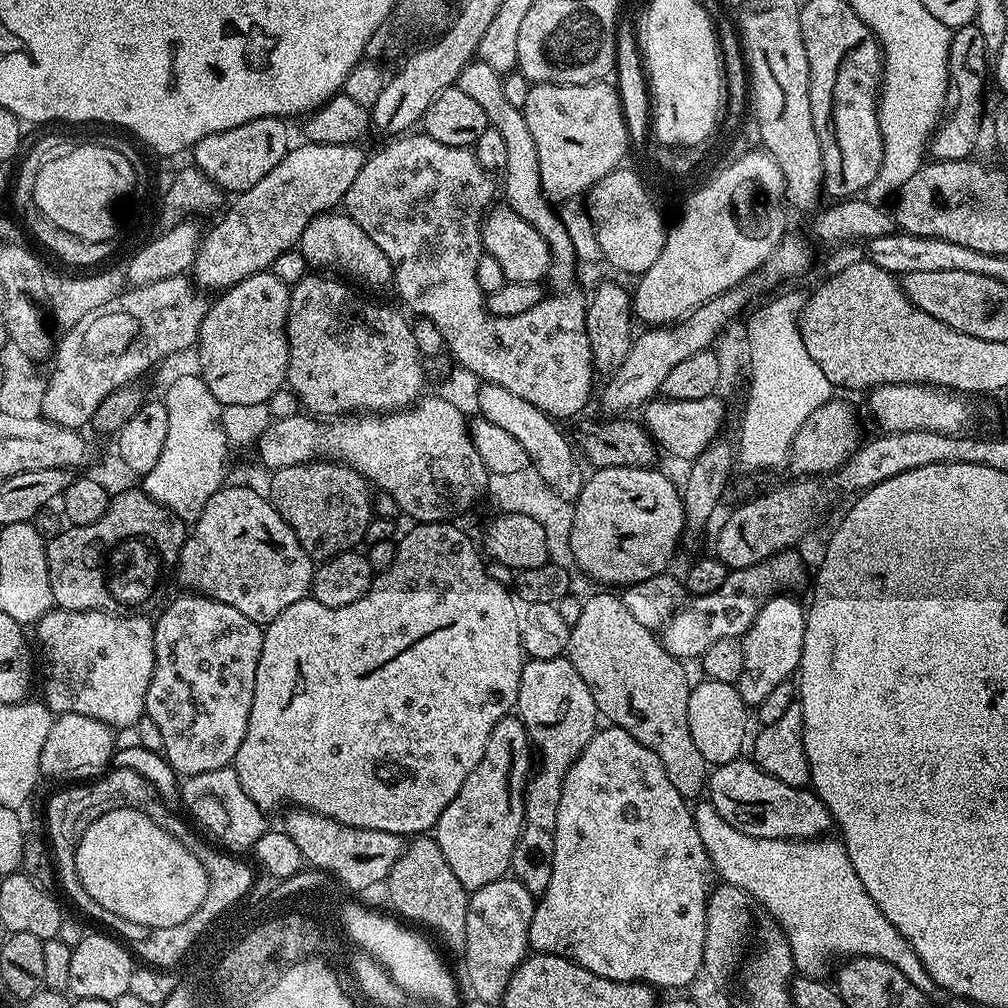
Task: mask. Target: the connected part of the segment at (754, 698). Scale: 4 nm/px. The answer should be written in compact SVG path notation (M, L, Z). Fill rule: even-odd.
M788 594L772 597L762 606L762 610L758 610L754 622L742 637L744 661L742 674L735 683L744 704L760 705L778 686L778 682L789 679L799 669L805 615L805 605L800 605L796 598Z

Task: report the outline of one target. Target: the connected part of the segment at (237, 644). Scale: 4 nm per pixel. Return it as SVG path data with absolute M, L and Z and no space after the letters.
M184 594L188 596L180 596L177 600L172 600L168 604L168 609L161 614L160 617L155 617L154 620L154 674L150 678L150 686L146 690L146 702L144 703L144 715L149 716L155 724L158 726L158 731L162 733L162 746L164 751L162 753L164 759L168 761L168 764L173 770L181 777L187 778L194 774L202 774L203 772L209 772L210 770L218 770L219 768L227 768L235 761L238 754L238 746L242 746L242 738L246 738L246 726L248 725L248 719L250 718L250 706L254 702L254 682L256 681L256 675L258 674L258 658L262 658L262 642L264 641L264 628L261 625L255 624L250 618L246 618L246 614L242 614L239 610L234 610L234 606L226 606L226 602L218 602L214 598L209 596L202 596L199 594Z

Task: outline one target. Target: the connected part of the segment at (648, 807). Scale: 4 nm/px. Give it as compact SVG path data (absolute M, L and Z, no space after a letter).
M615 726L601 727L586 746L586 750L582 750L574 766L570 766L570 770L564 776L562 802L558 802L558 822L554 834L554 874L550 874L550 886L546 886L546 890L536 900L534 918L530 922L529 945L537 953L572 960L578 966L602 978L639 980L652 985L657 990L687 989L690 983L701 974L706 964L703 956L706 938L706 902L713 880L714 869L706 854L706 846L702 846L702 838L696 829L693 809L689 801L685 800L682 794L678 794L678 790L674 790L658 754L642 746L642 742L626 734L626 730Z

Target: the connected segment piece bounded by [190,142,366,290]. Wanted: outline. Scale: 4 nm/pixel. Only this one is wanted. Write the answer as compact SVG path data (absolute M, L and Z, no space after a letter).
M303 143L297 148L289 147L282 162L258 186L239 193L236 205L221 218L220 224L209 232L207 229L190 267L201 289L227 290L248 276L269 271L278 254L291 252L299 245L302 232L312 219L331 213L335 204L347 197L366 159L361 145Z

